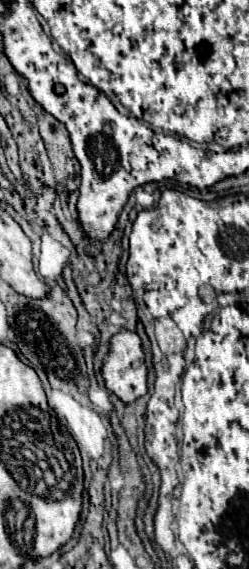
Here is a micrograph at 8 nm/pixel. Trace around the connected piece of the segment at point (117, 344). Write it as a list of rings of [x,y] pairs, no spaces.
[[[119,332],[111,336],[111,348],[103,360],[101,376],[123,404],[135,402],[147,392],[147,366],[141,340],[135,332]]]

